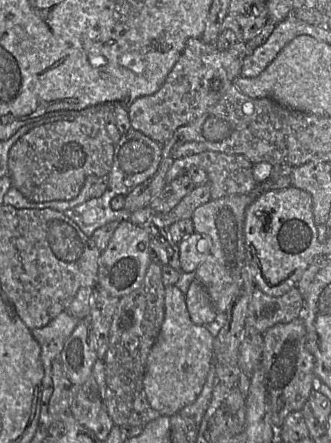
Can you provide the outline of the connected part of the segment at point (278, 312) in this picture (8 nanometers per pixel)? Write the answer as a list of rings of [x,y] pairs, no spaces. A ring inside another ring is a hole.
[[[292,287],[282,296],[270,296],[256,288],[252,294],[246,325],[263,333],[277,323],[288,323],[299,318],[304,297],[298,287]]]

